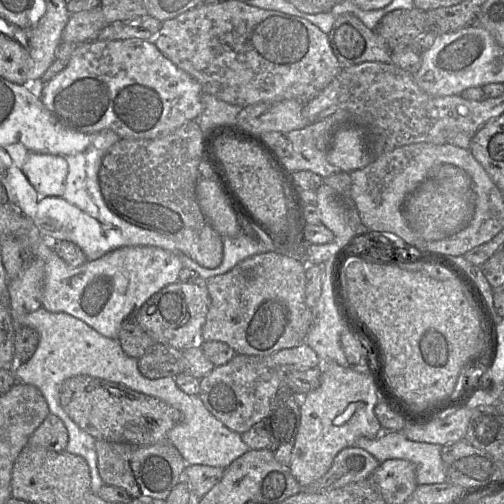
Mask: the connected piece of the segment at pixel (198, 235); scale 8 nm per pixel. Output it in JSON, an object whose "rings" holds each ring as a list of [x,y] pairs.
{"rings":[[[191,120],[159,138],[121,138],[103,157],[98,177],[103,198],[114,214],[160,232],[199,265],[212,269],[223,260],[223,238],[203,214],[196,196],[198,167],[204,159],[208,161],[204,135],[197,121]]]}

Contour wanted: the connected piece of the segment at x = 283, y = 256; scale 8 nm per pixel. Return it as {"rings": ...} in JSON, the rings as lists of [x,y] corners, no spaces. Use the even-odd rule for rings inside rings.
{"rings":[[[264,252],[253,255],[233,267],[230,271],[205,280],[210,296],[210,307],[200,333],[200,341],[226,343],[237,354],[268,356],[286,348],[305,342],[313,322],[313,311],[306,303],[305,264],[285,252]]]}

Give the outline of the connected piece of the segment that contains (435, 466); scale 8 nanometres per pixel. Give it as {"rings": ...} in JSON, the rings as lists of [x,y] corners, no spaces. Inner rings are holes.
{"rings":[[[383,432],[374,439],[359,437],[354,442],[353,446],[364,449],[380,463],[388,459],[405,459],[412,462],[415,465],[416,481],[418,485],[446,482],[446,474],[441,459],[442,446],[439,444],[411,441],[401,432]]]}

